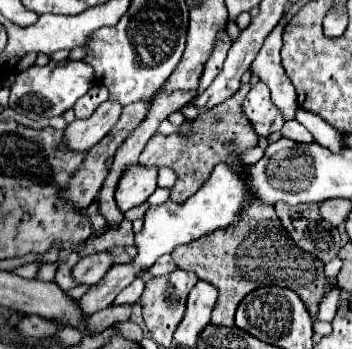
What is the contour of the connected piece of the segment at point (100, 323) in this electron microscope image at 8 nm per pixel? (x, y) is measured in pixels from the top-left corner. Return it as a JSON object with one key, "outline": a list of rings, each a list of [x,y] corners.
{"outline":[[[121,304],[121,306],[109,306],[109,308],[103,308],[95,314],[91,314],[87,318],[87,326],[95,332],[103,332],[105,328],[117,324],[117,322],[125,322],[129,320],[133,312],[133,304]]]}

